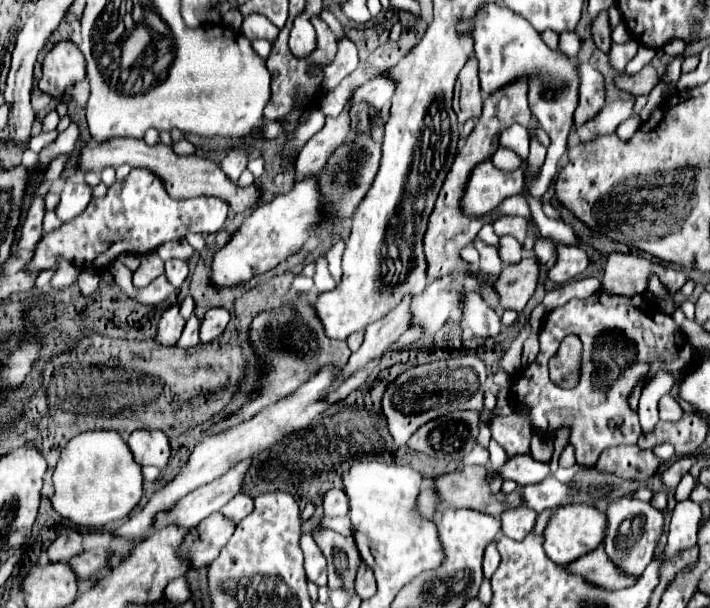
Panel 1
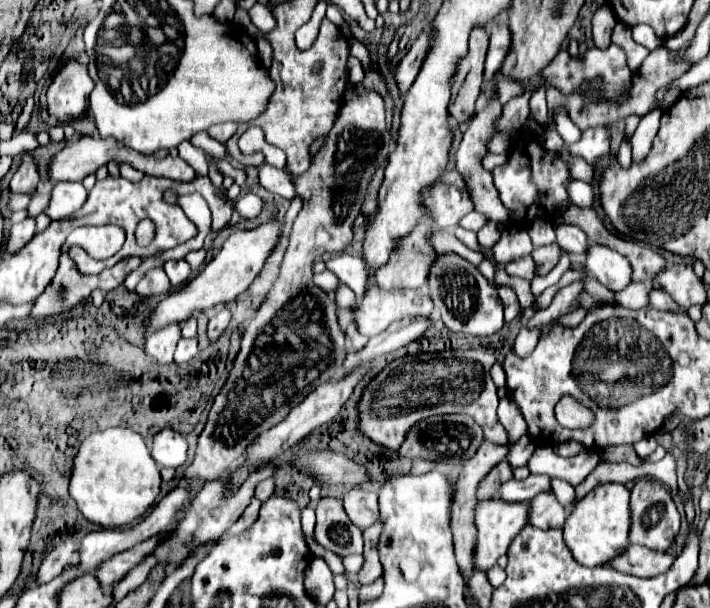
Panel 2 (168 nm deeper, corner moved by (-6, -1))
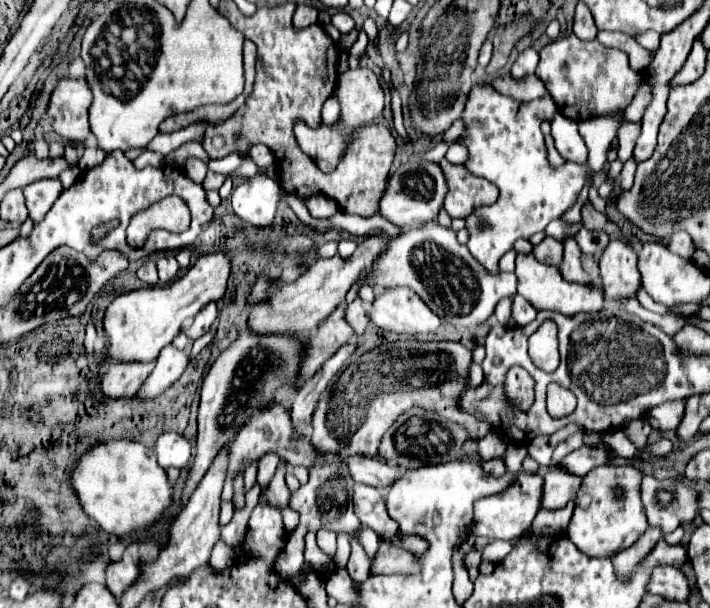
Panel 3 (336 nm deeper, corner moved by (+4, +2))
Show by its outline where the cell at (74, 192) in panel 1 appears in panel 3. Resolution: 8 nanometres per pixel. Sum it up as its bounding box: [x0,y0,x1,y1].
[23,179,61,221]

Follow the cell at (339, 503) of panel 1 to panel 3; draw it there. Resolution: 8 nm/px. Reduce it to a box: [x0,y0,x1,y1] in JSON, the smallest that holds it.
[353,483,399,539]

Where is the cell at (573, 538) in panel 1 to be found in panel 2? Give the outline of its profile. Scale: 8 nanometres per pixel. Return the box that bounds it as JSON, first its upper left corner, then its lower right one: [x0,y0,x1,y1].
[563,484,629,566]

